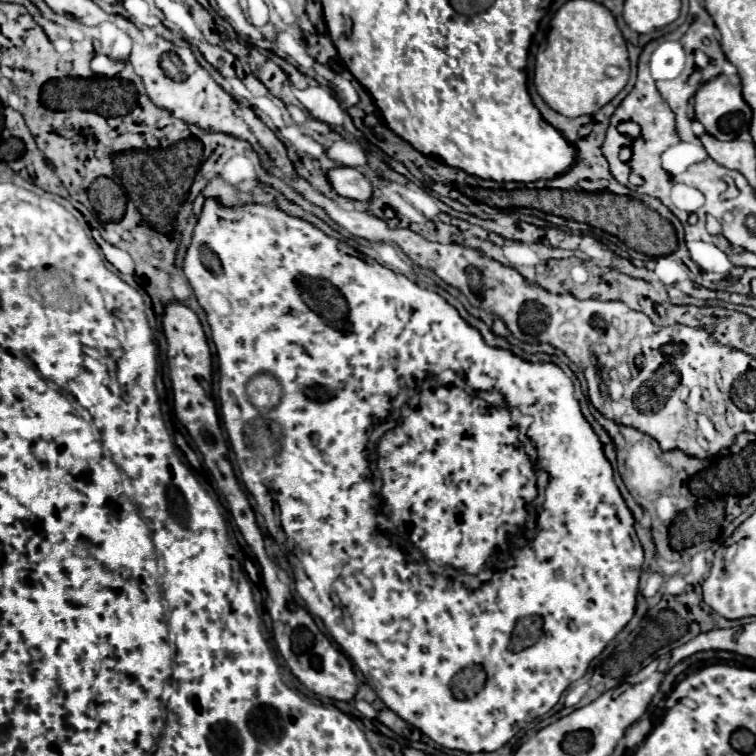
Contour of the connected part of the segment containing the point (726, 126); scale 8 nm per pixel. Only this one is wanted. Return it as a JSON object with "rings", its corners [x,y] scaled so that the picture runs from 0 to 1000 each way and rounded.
{"rings":[[[952,98],[939,108],[931,108],[918,124],[918,159],[931,167],[931,172],[950,185],[971,185],[979,175],[992,169],[995,146],[981,130],[981,114],[976,101]]]}

